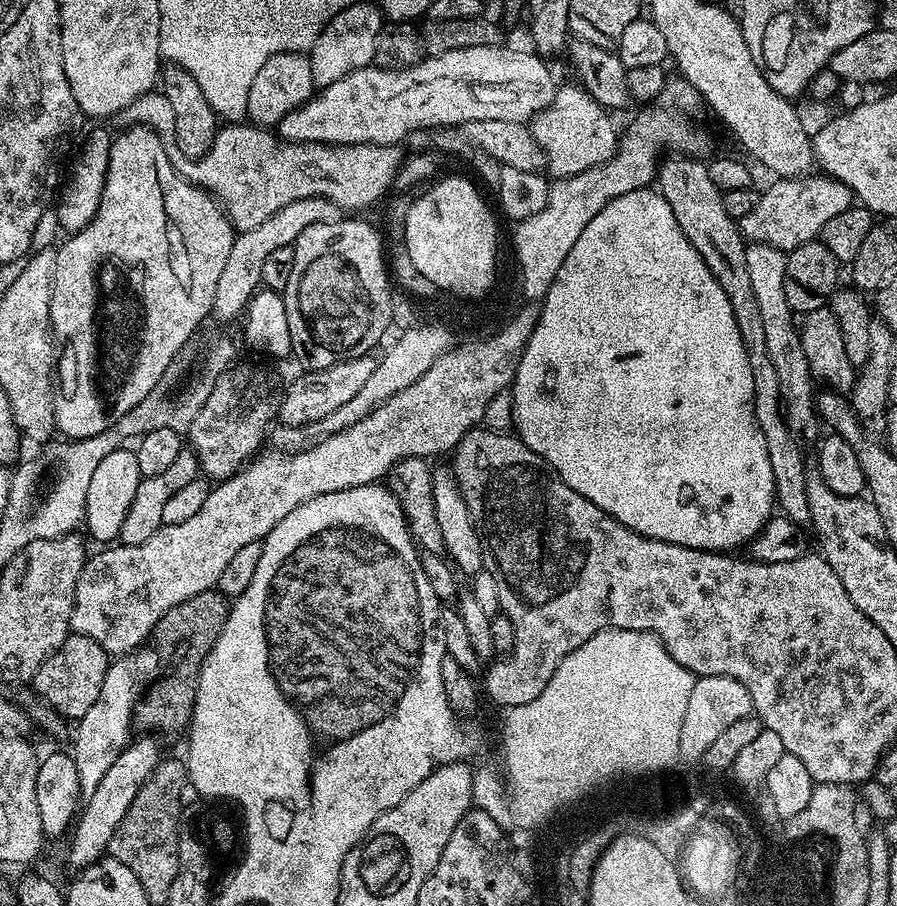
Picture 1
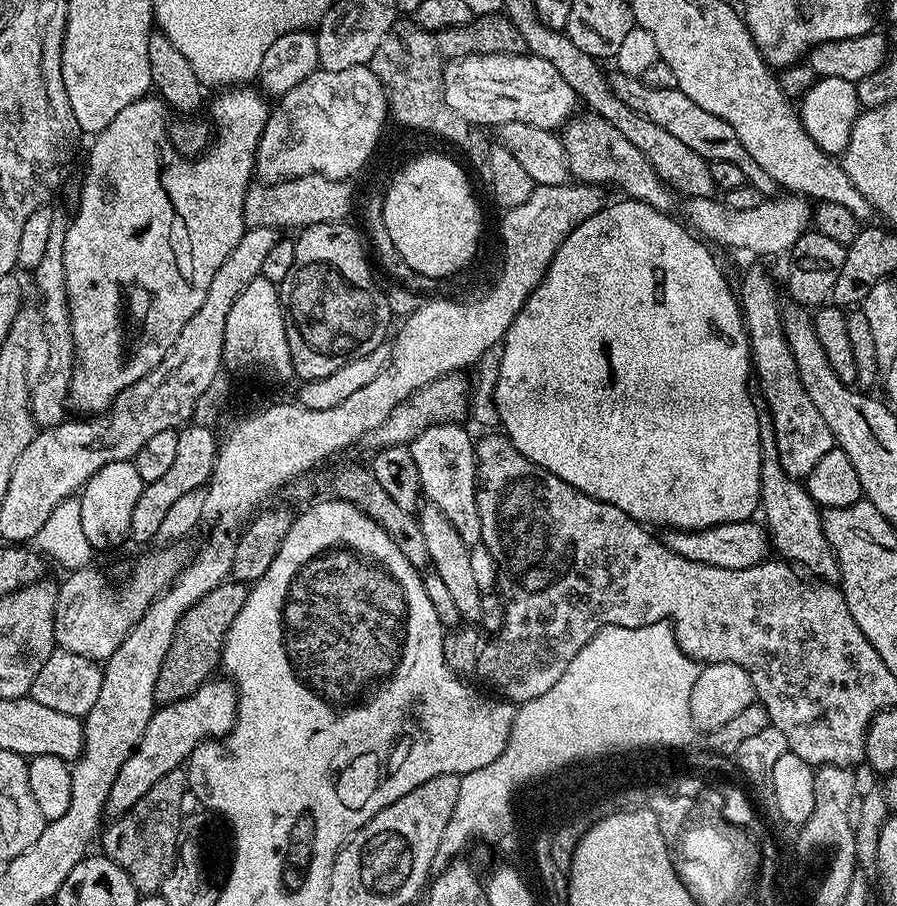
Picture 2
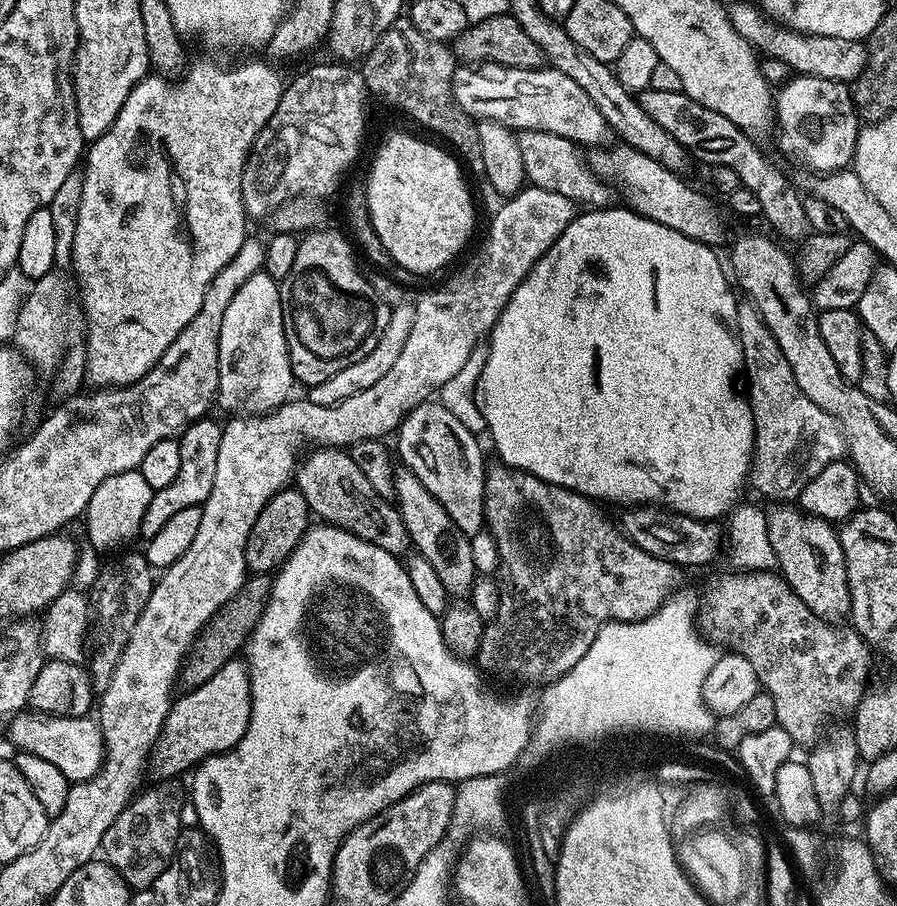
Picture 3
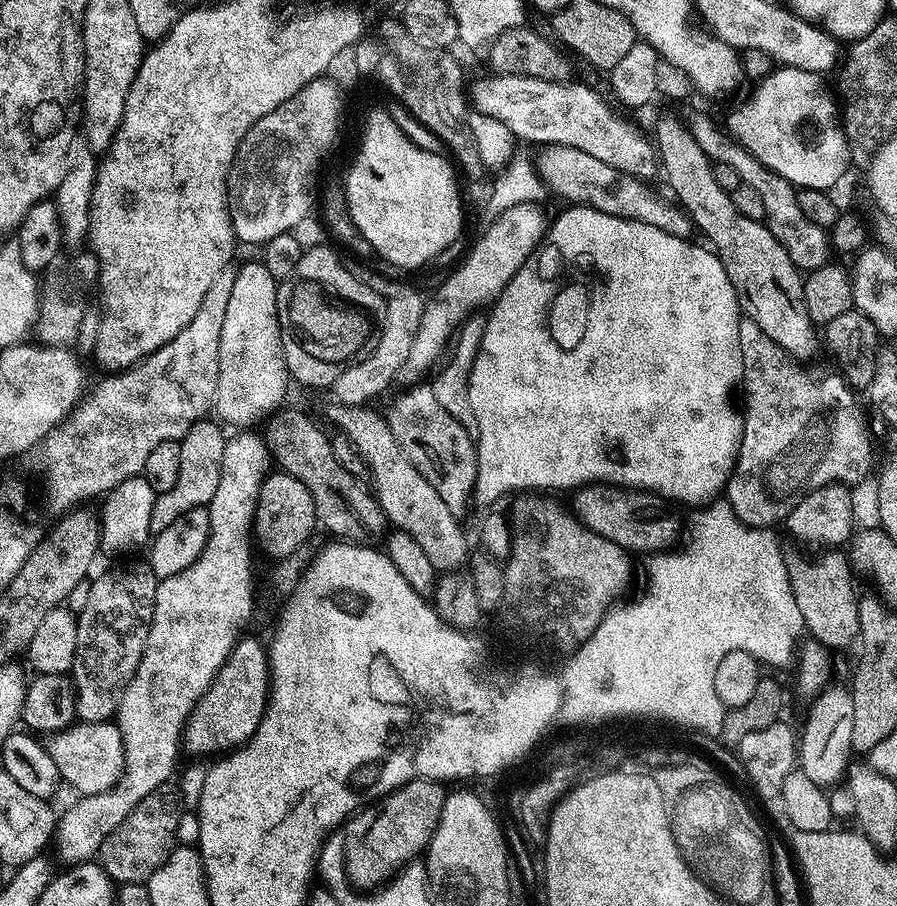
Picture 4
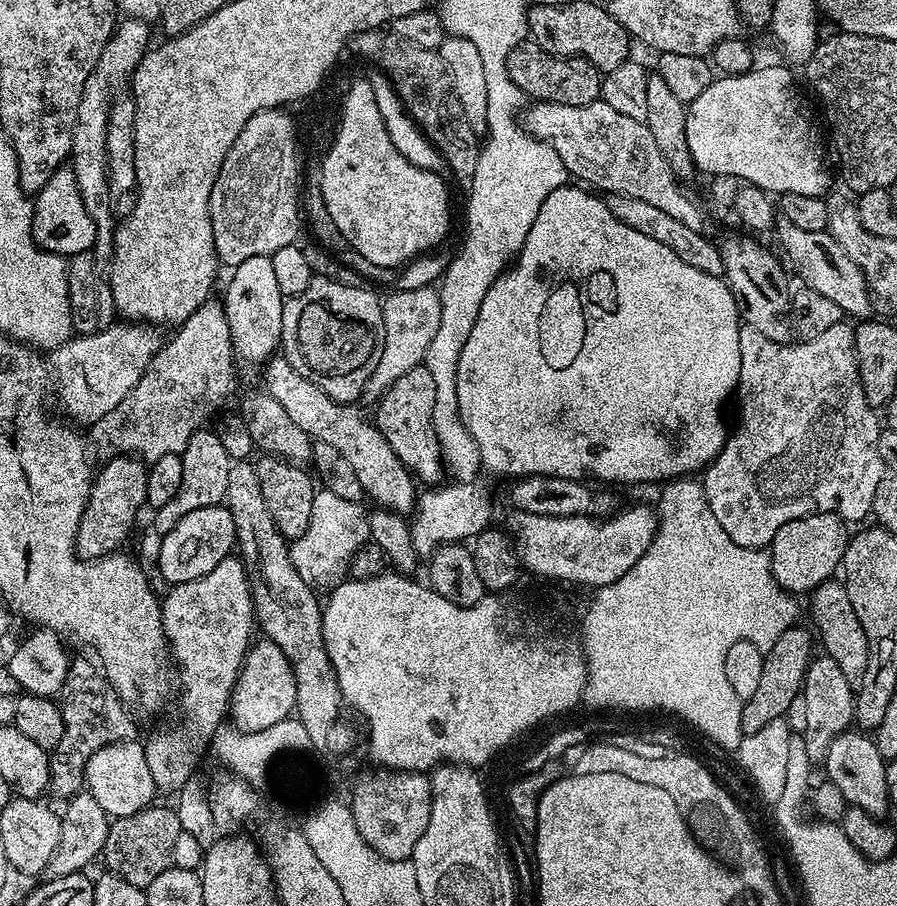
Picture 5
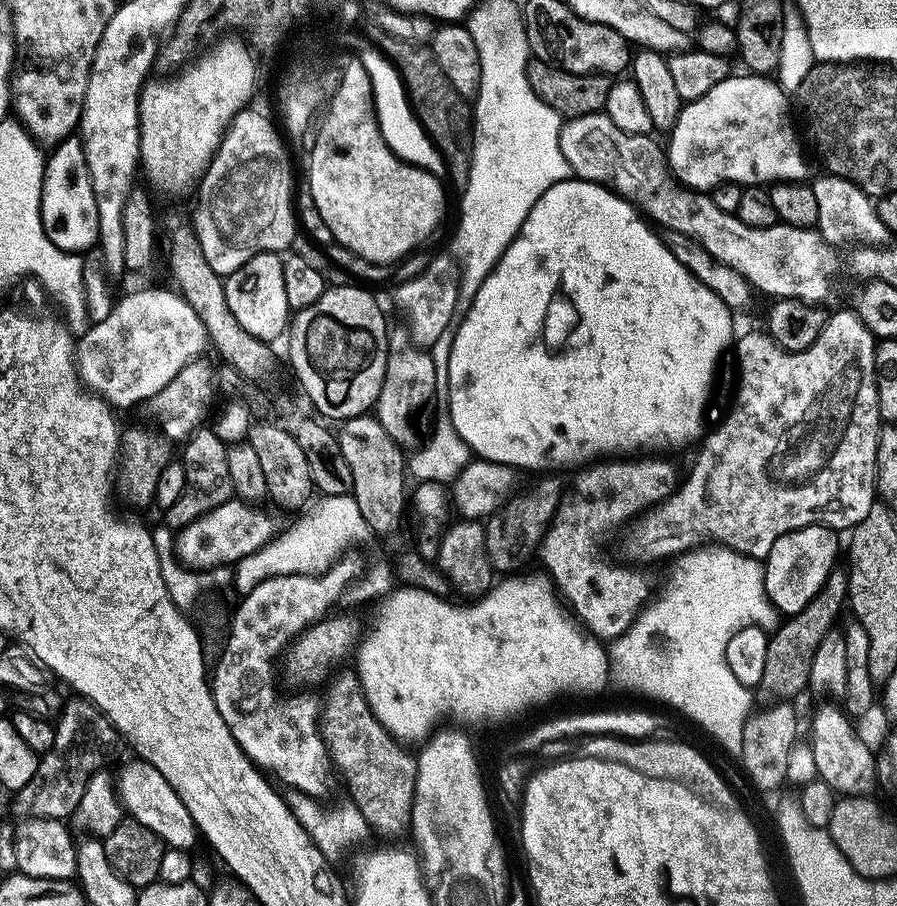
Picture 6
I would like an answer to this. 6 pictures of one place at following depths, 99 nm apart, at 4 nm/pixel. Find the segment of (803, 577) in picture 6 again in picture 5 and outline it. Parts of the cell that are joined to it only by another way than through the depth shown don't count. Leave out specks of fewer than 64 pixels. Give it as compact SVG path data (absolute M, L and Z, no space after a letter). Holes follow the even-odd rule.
M815 512L786 522L770 545L772 573L781 588L793 594L810 594L822 582L833 579L843 565L850 539L849 525L834 512Z

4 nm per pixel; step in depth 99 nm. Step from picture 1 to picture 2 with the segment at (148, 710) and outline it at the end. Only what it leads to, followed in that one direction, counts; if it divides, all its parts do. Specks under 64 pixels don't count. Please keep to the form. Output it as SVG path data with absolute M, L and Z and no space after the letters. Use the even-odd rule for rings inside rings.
M225 582L202 597L194 606L190 606L186 614L182 614L182 618L176 624L176 633L172 636L173 649L178 650L175 656L177 655L176 664L180 667L180 677L176 680L176 688L181 697L190 695L193 688L200 687L215 673L212 672L215 668L217 671L221 667L224 639L234 618L238 618L248 594L249 589L245 585Z

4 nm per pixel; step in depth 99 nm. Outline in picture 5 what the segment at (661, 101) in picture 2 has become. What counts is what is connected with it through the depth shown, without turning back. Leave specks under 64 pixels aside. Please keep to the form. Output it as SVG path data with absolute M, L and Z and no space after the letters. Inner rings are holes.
M780 218L776 222L774 236L780 239L780 246L785 254L796 263L796 272L800 275L799 283L803 287L830 298L830 302L835 302L849 317L868 318L873 315L874 297L868 290L868 280L862 270L854 266L854 261L846 254L846 250L842 250L842 246L834 242L829 232L802 230Z

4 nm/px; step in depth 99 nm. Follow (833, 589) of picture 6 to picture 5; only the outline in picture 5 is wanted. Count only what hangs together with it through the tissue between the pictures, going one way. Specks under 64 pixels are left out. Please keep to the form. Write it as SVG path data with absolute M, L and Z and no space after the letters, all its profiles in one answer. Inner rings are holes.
M800 627L788 628L782 634L782 638L778 638L778 642L774 642L774 646L764 652L760 685L757 687L756 693L750 694L750 698L744 701L742 710L744 736L762 730L762 726L767 726L770 722L785 719L789 715L787 712L791 710L792 703L795 700L797 703L801 699L808 665L814 659L814 651L812 652L814 636L809 629L808 633L806 629Z

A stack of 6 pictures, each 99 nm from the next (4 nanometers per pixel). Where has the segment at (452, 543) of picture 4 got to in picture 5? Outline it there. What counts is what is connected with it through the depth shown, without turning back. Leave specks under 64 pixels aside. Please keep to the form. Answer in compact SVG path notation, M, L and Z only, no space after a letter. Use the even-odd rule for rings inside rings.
M282 354L273 355L263 368L263 391L266 395L274 398L274 402L278 402L282 410L286 410L286 414L290 414L295 424L302 426L302 430L306 430L313 441L321 440L326 442L326 446L334 446L338 454L342 454L342 458L350 462L369 501L377 500L381 509L401 514L411 513L417 507L418 484L413 473L401 462L375 423L369 417L367 420L356 409L355 403L343 404L330 398L330 394L321 390L313 380L298 374L298 370L294 370L294 366L290 366L290 362Z

